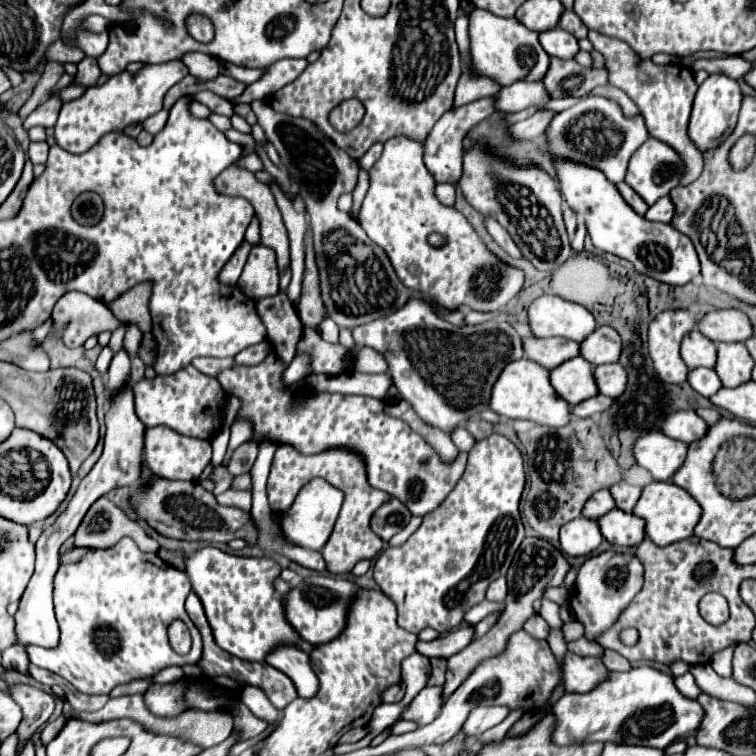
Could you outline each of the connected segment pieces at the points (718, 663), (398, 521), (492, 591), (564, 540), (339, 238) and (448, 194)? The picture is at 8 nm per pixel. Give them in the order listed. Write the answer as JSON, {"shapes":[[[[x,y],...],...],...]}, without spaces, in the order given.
{"shapes":[[[[731,645],[731,649],[723,649],[723,653],[715,653],[715,657],[711,659],[711,665],[715,669],[717,675],[721,677],[731,677],[733,669],[731,669],[731,655],[733,655],[735,645]]],[[[391,499],[387,505],[379,507],[373,515],[373,531],[383,539],[389,541],[395,533],[399,533],[411,519],[409,509],[399,501]]],[[[499,577],[495,579],[489,589],[487,589],[487,599],[489,601],[497,601],[497,603],[503,603],[505,601],[505,595],[507,595],[507,579],[505,577]]],[[[577,517],[575,521],[563,525],[561,531],[561,547],[567,555],[581,557],[595,551],[603,541],[601,529],[597,521],[591,521],[587,517]]],[[[257,99],[257,101],[253,101],[251,103],[251,107],[253,107],[253,111],[255,111],[255,115],[257,115],[257,123],[263,127],[263,131],[265,131],[265,135],[267,135],[267,141],[271,141],[273,145],[275,145],[275,149],[277,149],[277,153],[279,153],[279,157],[281,157],[281,163],[285,165],[285,169],[289,171],[289,175],[291,175],[291,179],[295,181],[295,187],[297,187],[297,191],[299,191],[299,197],[303,199],[303,203],[305,203],[305,209],[307,209],[307,213],[309,213],[309,227],[311,227],[311,233],[313,233],[313,251],[315,251],[315,263],[317,263],[317,269],[319,269],[319,287],[321,287],[321,299],[323,299],[323,305],[325,305],[325,309],[327,309],[327,315],[339,325],[339,327],[347,327],[347,329],[353,329],[353,327],[357,327],[357,325],[363,325],[363,323],[369,323],[369,321],[375,321],[375,319],[379,319],[379,317],[385,317],[387,315],[387,301],[389,301],[389,313],[393,313],[393,311],[397,311],[397,309],[401,309],[405,303],[407,303],[407,299],[409,297],[413,297],[415,295],[415,291],[411,291],[411,289],[407,289],[401,281],[399,281],[399,277],[397,277],[397,273],[395,273],[395,269],[393,269],[393,265],[391,265],[391,261],[389,261],[389,257],[387,257],[387,253],[383,253],[383,249],[379,247],[379,245],[375,245],[369,237],[367,237],[367,233],[363,233],[363,227],[357,223],[357,219],[351,215],[351,213],[345,213],[345,211],[341,211],[339,207],[337,207],[337,199],[343,195],[343,193],[351,193],[353,191],[353,187],[357,185],[357,171],[359,171],[359,167],[357,167],[357,163],[343,151],[343,149],[339,149],[323,131],[319,131],[317,129],[317,125],[315,123],[311,123],[311,121],[307,121],[307,119],[295,119],[295,117],[287,117],[287,115],[281,115],[281,113],[275,113],[273,109],[271,109],[271,105],[269,103],[265,103],[265,99]]],[[[437,183],[437,185],[435,185],[435,197],[437,197],[443,205],[453,205],[453,203],[455,203],[455,185]]]]}

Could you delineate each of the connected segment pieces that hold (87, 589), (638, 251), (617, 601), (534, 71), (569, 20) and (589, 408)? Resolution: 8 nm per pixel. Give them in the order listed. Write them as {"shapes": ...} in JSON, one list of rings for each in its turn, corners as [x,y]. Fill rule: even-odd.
{"shapes":[[[[119,541],[119,545],[111,549],[95,549],[83,561],[77,565],[61,565],[59,573],[55,575],[55,615],[59,621],[61,637],[59,645],[53,649],[45,649],[35,645],[27,647],[29,660],[41,669],[47,669],[55,675],[61,675],[67,679],[77,691],[81,693],[109,693],[113,687],[121,683],[129,683],[137,677],[149,677],[161,671],[169,665],[197,665],[201,659],[201,635],[197,627],[191,623],[187,611],[185,611],[185,599],[191,591],[191,583],[185,571],[175,569],[173,565],[165,563],[157,553],[143,553],[139,547],[131,541]],[[99,585],[109,585],[105,599],[99,599]],[[173,619],[184,621],[188,629],[191,629],[193,647],[191,653],[181,657],[177,655],[167,641],[167,627]]],[[[553,157],[553,167],[557,169],[561,195],[583,219],[593,247],[631,261],[639,273],[667,285],[685,285],[699,275],[699,259],[693,243],[671,223],[653,223],[635,213],[603,171],[565,157]]],[[[603,551],[595,557],[589,557],[581,565],[575,581],[575,591],[569,597],[569,607],[573,609],[575,619],[585,627],[585,637],[589,641],[595,641],[601,633],[605,633],[629,607],[629,603],[635,599],[635,593],[639,593],[641,587],[643,565],[633,553]]],[[[483,9],[469,13],[469,37],[471,37],[471,59],[479,75],[487,75],[497,83],[511,85],[521,79],[541,79],[549,67],[549,55],[539,43],[539,33],[527,29],[515,17],[503,19]]],[[[565,11],[563,13],[563,17],[559,21],[559,27],[569,31],[569,33],[573,33],[577,39],[585,39],[587,33],[589,33],[589,29],[583,25],[583,21],[573,11]]],[[[597,395],[597,397],[591,397],[591,399],[583,401],[581,405],[575,405],[573,407],[573,415],[575,417],[593,417],[593,415],[599,415],[599,413],[607,411],[611,405],[613,405],[611,397]]]]}

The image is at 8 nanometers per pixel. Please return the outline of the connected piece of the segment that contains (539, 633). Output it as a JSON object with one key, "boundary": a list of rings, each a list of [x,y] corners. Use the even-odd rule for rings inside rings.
{"boundary":[[[535,615],[535,617],[531,617],[531,619],[525,621],[523,631],[527,631],[527,633],[529,633],[531,637],[535,637],[535,639],[547,639],[547,635],[549,635],[549,625],[545,623],[543,617]]]}

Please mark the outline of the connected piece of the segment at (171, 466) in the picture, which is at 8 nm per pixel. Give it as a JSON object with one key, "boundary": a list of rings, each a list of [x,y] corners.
{"boundary":[[[163,425],[151,427],[151,429],[145,429],[145,461],[149,463],[149,469],[155,475],[161,475],[167,479],[195,481],[203,473],[205,465],[211,461],[211,441],[179,435],[173,429],[167,429]]]}

